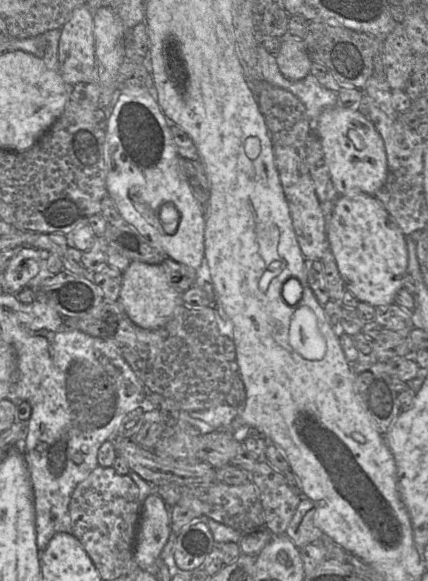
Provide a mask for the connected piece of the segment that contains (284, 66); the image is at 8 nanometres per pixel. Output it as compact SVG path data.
M286 36L281 39L276 56L280 72L289 80L298 81L310 74L312 60L303 40Z

